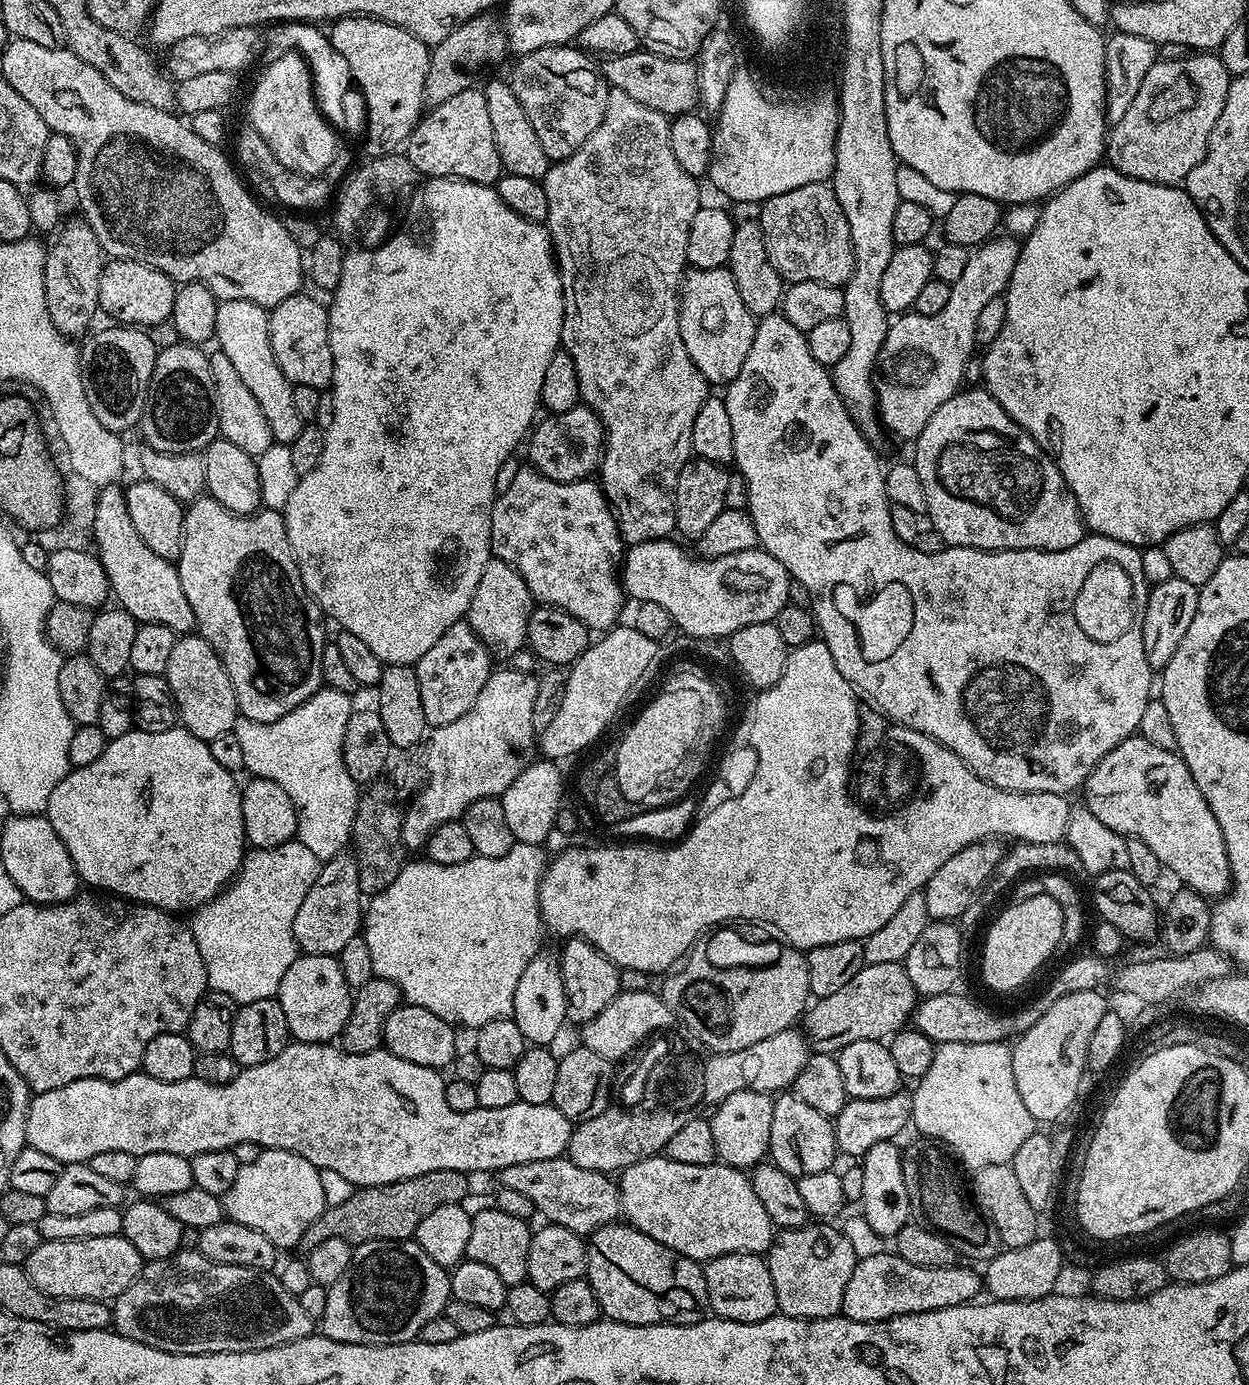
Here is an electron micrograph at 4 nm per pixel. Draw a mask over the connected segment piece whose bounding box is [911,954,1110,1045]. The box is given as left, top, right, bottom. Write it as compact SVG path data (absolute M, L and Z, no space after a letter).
M1095 954L1088 956L1077 955L1069 959L1068 964L1052 981L1048 984L1048 989L1037 998L1033 1004L1028 1004L1025 1008L1020 1008L1017 1012L995 1012L992 1008L987 1008L984 1004L975 1004L968 996L963 996L960 990L925 996L917 1003L916 1011L912 1014L911 1023L916 1031L926 1034L934 1045L945 1044L946 1042L998 1042L999 1044L1019 1038L1058 998L1066 994L1078 994L1082 990L1097 991L1101 987L1100 983L1107 981L1110 976L1110 968L1106 965L1105 957Z

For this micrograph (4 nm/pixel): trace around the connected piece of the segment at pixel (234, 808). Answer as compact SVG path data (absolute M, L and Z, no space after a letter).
M164 726L160 730L161 732L133 730L122 734L122 738L109 740L106 750L102 750L102 755L95 762L90 762L90 766L72 768L66 774L66 778L62 778L58 786L54 786L54 794L50 794L46 815L50 826L54 826L58 838L62 838L74 862L76 872L85 885L96 890L103 890L113 896L122 896L125 900L135 900L137 904L149 904L164 912L185 914L184 912L191 913L214 899L232 883L239 873L240 863L246 855L242 798L240 797L242 788L239 783L236 785L237 777L231 772L222 770L222 765L214 759L214 754L210 754L208 741L200 740L194 734L190 734L183 726Z

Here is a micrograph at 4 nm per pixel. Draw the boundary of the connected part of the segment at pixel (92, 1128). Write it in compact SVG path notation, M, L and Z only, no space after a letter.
M290 1042L274 1058L270 1058L253 1068L245 1068L240 1071L238 1078L234 1078L234 1082L229 1084L211 1084L195 1078L182 1082L158 1082L158 1078L137 1074L127 1076L121 1080L79 1080L78 1082L70 1082L58 1090L37 1092L31 1097L28 1105L24 1139L27 1147L42 1150L42 1154L50 1154L50 1158L60 1161L61 1165L83 1164L90 1158L94 1158L94 1154L102 1154L102 1150L126 1150L137 1157L142 1154L165 1152L166 1154L182 1154L191 1158L197 1156L200 1152L230 1150L234 1146L238 1146L238 1142L258 1142L261 1149L290 1150L294 1154L306 1158L306 1162L310 1162L314 1167L334 1170L337 1174L342 1174L342 1178L350 1178L353 1186L362 1188L398 1182L406 1178L414 1178L418 1174L430 1174L430 1170L458 1170L469 1174L492 1172L492 1174L496 1174L506 1166L514 1166L522 1162L549 1160L550 1158L564 1156L567 1153L568 1140L572 1136L574 1125L554 1105L519 1103L514 1106L506 1106L502 1110L486 1110L476 1107L466 1114L458 1114L458 1110L450 1110L450 1106L446 1106L446 1094L444 1093L446 1080L445 1077L440 1076L443 1075L435 1068L406 1062L406 1058L398 1058L386 1050L367 1052L361 1056L349 1056L343 1048L333 1046L331 1043L301 1044Z

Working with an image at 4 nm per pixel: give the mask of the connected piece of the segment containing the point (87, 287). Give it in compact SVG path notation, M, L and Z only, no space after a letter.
M77 218L67 224L68 221L59 229L52 248L50 244L47 249L44 258L44 289L46 306L50 310L50 318L56 329L63 336L77 338L76 336L80 335L83 337L93 327L92 319L100 312L98 282L106 256L87 220Z

